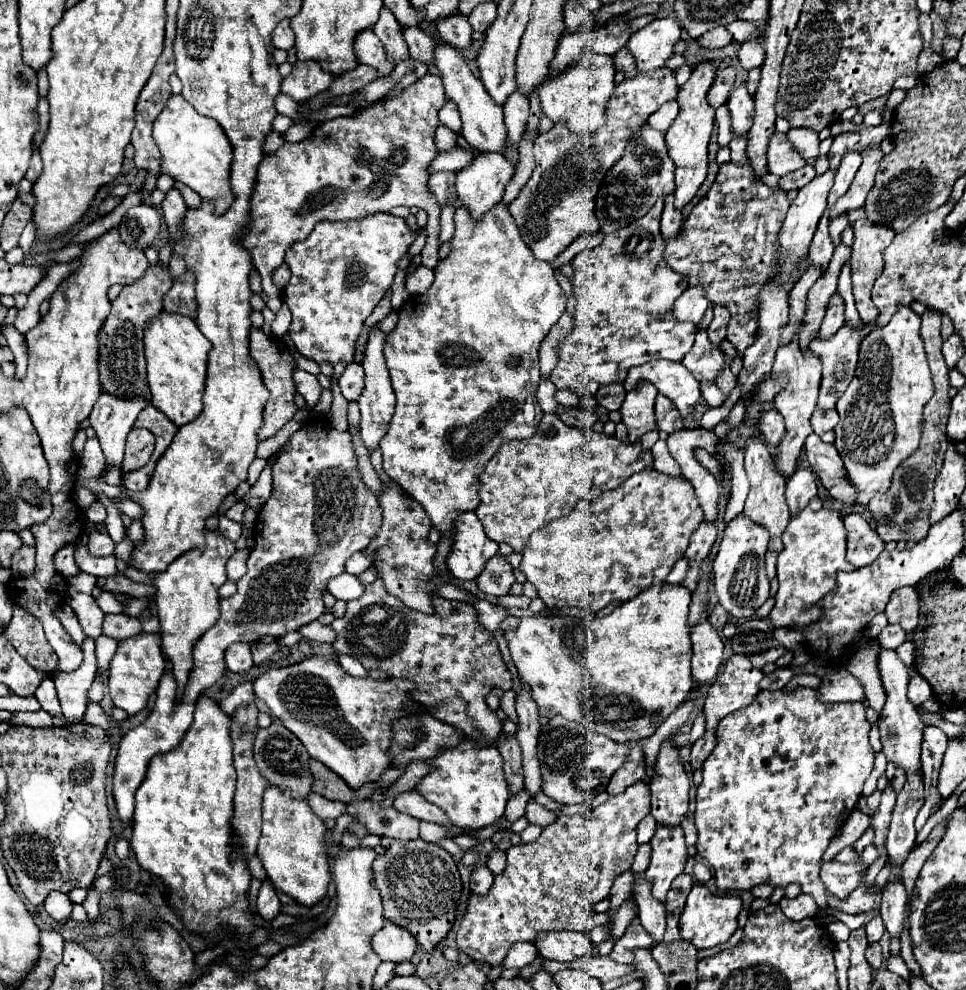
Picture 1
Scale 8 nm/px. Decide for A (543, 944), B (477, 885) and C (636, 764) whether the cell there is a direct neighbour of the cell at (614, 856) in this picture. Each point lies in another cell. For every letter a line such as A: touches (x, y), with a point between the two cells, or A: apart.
A: touches (558, 931)
B: touches (487, 890)
C: touches (626, 788)

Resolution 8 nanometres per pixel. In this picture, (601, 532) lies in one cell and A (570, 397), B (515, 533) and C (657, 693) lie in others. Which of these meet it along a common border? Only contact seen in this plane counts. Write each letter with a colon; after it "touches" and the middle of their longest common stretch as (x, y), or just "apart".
A: apart
B: touches (583, 499)
C: touches (643, 590)

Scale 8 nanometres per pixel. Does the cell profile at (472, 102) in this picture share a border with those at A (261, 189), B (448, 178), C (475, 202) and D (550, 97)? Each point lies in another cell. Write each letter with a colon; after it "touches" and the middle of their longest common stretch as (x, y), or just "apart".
A: touches (443, 88)
B: apart
C: touches (490, 151)
D: apart

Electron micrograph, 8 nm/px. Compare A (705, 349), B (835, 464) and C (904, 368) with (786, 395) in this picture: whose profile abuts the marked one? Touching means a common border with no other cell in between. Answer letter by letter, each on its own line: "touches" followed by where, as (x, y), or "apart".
A: apart
B: touches (806, 439)
C: apart

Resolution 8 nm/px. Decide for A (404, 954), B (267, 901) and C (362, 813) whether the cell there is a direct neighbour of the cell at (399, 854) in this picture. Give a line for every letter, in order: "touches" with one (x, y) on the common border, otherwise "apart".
A: touches (405, 929)
B: apart
C: touches (406, 840)

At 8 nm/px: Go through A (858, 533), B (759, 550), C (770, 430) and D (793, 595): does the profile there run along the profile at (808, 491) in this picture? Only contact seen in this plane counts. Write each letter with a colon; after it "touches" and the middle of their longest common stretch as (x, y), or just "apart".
A: apart
B: apart
C: apart
D: touches (799, 512)

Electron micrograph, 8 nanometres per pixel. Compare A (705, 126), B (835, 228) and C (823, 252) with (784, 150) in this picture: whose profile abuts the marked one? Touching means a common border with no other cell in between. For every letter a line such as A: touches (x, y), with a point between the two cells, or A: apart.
A: apart
B: apart
C: apart

